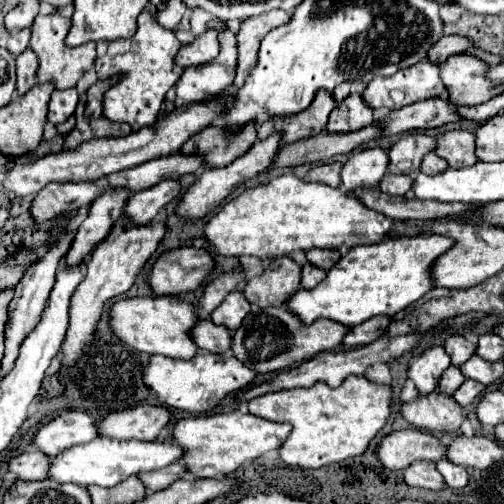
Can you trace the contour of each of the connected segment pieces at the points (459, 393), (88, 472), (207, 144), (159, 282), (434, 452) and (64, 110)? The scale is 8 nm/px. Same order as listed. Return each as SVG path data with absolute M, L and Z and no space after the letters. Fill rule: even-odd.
M465 380L465 382L461 384L461 388L455 390L453 398L455 398L455 402L457 402L459 406L465 408L465 406L469 406L471 402L475 402L475 398L479 398L483 390L485 390L485 386L483 386L481 382L477 382L477 380Z
M97 436L95 440L79 446L71 446L63 450L59 456L51 458L49 478L55 482L71 482L79 486L115 486L121 480L149 470L159 470L175 460L179 460L183 450L177 444L163 444L163 442L141 442L141 440L111 440L105 436Z
M247 124L247 128L243 128L243 132L235 136L235 140L227 140L227 136L223 136L223 126L207 126L205 130L189 138L183 144L181 152L183 154L201 152L209 166L225 166L243 152L247 152L255 140L257 140L255 124Z
M179 246L173 250L165 250L153 264L147 284L151 290L159 294L183 294L197 290L203 280L209 276L213 268L213 260L209 252Z
M407 428L383 436L375 454L385 468L403 470L417 460L437 462L445 458L445 446L429 432Z
M67 88L63 92L55 90L51 94L51 102L49 102L49 122L51 124L59 124L59 122L65 122L73 112L75 112L75 106L77 106L77 90L75 88Z

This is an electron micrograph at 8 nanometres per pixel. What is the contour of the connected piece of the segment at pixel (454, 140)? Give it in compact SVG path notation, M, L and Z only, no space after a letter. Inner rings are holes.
M449 130L435 136L437 148L435 152L447 160L451 168L473 166L477 162L475 156L475 136L467 130Z

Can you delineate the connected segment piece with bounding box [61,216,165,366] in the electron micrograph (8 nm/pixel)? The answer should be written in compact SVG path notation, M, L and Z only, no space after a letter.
M121 216L117 220L117 226L111 230L111 236L103 240L103 244L97 244L95 252L91 252L91 258L87 262L87 276L75 290L75 296L71 298L69 330L67 330L65 344L61 348L65 366L73 364L83 354L85 346L93 340L93 330L101 318L103 304L113 296L127 292L133 286L143 264L151 258L151 254L157 250L159 242L165 236L165 220L159 220L157 224L145 224L145 226L137 226L137 224L127 226L129 222L131 220L127 220L127 216Z

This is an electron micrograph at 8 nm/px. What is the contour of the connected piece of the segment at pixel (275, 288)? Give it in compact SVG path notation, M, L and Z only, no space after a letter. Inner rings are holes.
M289 256L273 260L273 264L259 276L247 280L243 296L259 306L283 306L285 300L299 288L301 266L295 264Z

